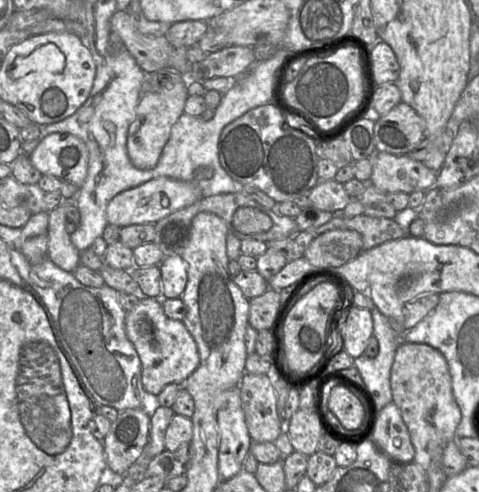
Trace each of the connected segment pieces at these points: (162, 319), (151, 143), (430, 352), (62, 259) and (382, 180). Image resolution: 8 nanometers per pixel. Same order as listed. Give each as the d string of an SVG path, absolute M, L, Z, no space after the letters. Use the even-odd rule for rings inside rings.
M142 297L138 305L126 313L125 330L142 365L142 383L147 400L156 397L170 383L183 385L200 365L197 344L182 321L172 320L155 298Z
M178 83L168 90L142 94L137 106L136 118L129 127L127 139L128 156L136 168L149 170L157 165L163 148L170 138L173 125L184 113L188 96L187 83Z
M401 343L395 353L390 383L393 402L400 411L415 449L413 462L427 472L437 447L445 450L447 444L455 439L455 432L461 421L461 411L452 393L452 379L447 361L441 352L427 344Z
M65 199L48 214L48 258L64 271L71 272L80 265L80 251L66 231L67 208L75 199Z
M375 152L370 183L385 194L411 194L415 191L428 191L435 185L437 176L438 172L408 155Z

